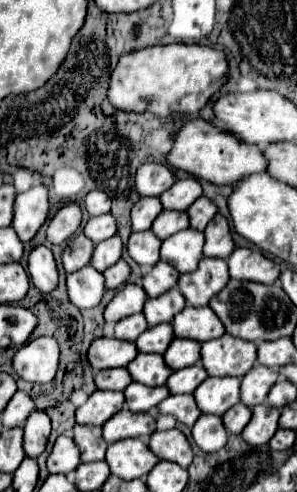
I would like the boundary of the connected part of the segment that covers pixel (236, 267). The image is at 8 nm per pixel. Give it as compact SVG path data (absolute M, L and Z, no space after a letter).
M249 247L235 249L227 259L227 263L229 263L231 279L257 281L265 285L273 285L279 279L279 265L273 259Z

